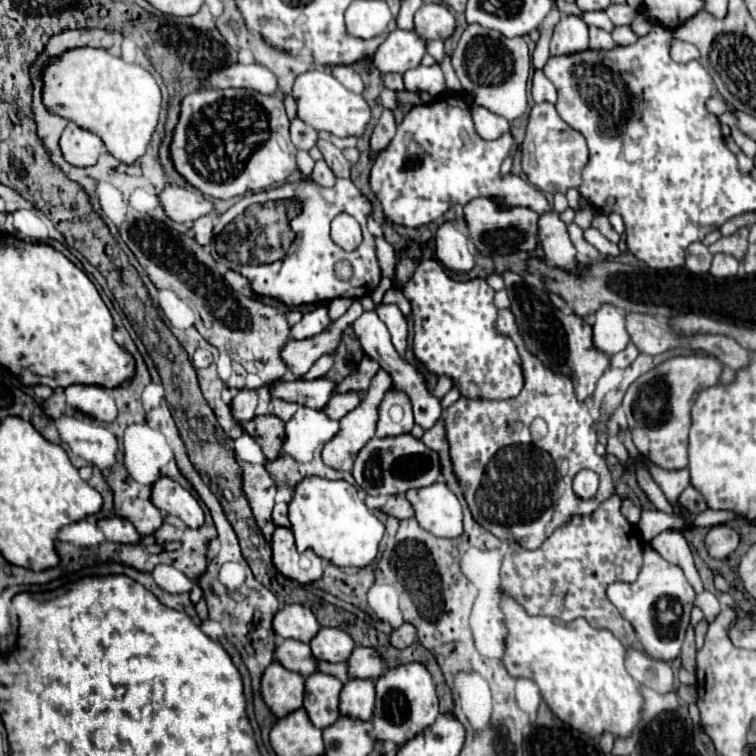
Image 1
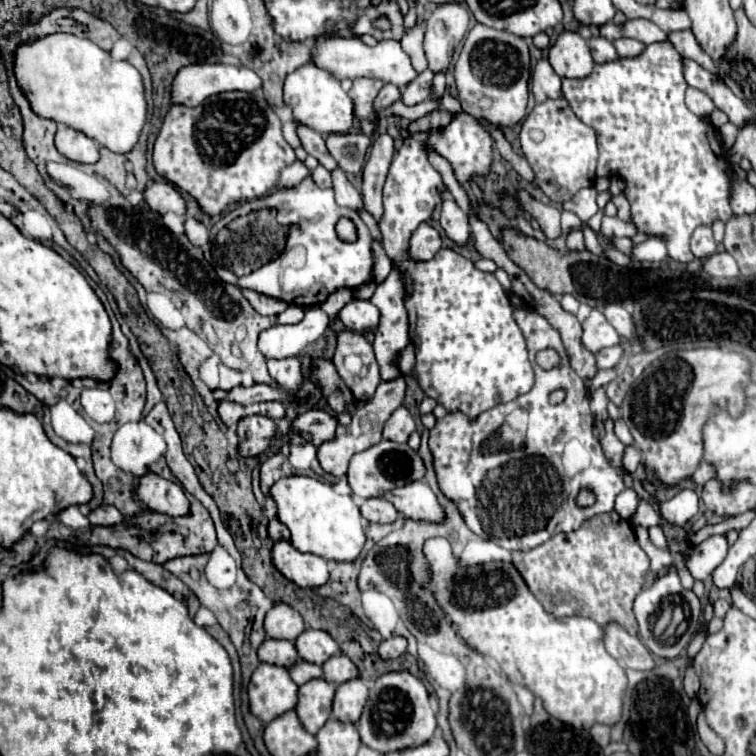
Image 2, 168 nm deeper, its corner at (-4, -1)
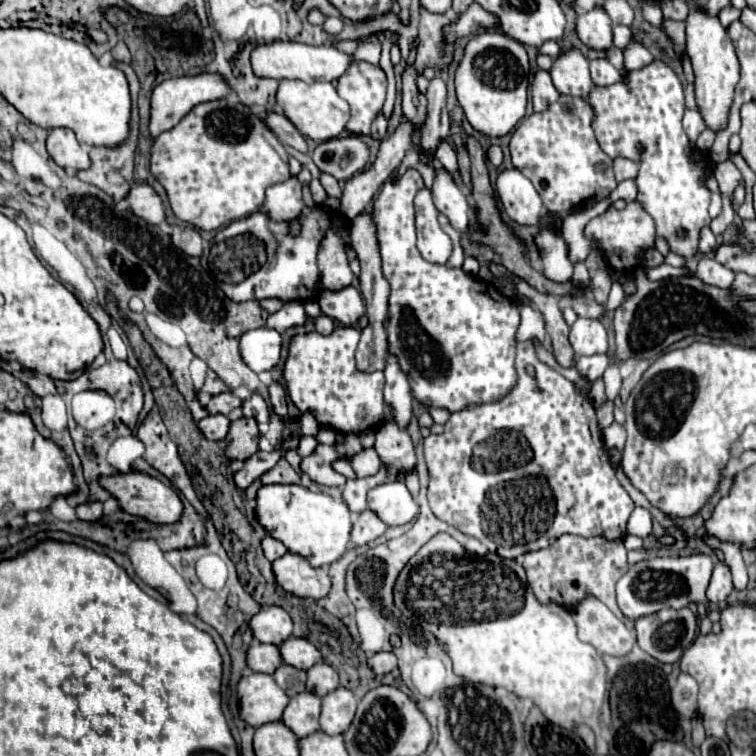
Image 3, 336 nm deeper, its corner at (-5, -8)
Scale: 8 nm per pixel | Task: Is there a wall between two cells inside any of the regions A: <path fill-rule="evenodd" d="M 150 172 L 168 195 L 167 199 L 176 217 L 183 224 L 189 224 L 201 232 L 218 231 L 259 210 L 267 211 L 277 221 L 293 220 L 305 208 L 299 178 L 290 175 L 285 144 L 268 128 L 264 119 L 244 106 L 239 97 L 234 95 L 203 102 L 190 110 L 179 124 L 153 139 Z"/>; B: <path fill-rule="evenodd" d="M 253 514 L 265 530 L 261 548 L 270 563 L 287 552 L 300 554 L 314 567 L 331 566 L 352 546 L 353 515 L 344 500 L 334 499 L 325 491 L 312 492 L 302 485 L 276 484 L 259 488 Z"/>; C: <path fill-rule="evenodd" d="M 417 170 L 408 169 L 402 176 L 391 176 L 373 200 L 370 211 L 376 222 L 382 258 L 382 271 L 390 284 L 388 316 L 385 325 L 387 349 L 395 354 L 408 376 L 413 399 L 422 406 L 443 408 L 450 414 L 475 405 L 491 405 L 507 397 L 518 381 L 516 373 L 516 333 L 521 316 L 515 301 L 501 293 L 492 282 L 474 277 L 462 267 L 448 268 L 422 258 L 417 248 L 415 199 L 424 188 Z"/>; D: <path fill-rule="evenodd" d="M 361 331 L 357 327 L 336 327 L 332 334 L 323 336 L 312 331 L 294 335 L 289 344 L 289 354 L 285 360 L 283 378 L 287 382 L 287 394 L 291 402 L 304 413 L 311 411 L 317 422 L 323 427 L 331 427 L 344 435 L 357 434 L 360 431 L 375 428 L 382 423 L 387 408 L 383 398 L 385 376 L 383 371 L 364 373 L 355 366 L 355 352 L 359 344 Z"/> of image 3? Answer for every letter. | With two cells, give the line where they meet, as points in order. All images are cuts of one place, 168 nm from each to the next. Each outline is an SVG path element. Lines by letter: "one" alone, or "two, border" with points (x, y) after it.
A: two, border (291, 176), (272, 183), (265, 190), (265, 199), (260, 209)
B: two, border (265, 533), (267, 532), (278, 539), (287, 550)
C: one
D: one

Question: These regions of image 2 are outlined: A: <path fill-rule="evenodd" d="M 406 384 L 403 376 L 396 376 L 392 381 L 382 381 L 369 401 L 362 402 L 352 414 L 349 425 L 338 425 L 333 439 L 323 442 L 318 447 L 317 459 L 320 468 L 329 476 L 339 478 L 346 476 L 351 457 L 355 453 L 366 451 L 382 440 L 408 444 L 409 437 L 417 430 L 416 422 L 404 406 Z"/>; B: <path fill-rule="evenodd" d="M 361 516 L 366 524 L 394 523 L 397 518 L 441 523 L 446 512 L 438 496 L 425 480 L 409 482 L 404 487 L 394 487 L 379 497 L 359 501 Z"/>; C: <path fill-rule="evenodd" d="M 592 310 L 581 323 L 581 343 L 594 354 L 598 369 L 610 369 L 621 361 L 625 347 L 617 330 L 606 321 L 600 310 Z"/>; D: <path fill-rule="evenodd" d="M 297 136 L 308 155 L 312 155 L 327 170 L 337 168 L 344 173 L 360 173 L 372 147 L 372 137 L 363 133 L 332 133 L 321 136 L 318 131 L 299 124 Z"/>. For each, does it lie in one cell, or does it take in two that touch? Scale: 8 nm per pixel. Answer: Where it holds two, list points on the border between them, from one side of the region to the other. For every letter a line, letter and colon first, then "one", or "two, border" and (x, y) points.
A: two, border (403, 406), (399, 406), (382, 426), (382, 439)
B: two, border (379, 496), (390, 502), (401, 516)
C: two, border (621, 345), (606, 346), (594, 354)
D: two, border (325, 137), (326, 150), (338, 167)

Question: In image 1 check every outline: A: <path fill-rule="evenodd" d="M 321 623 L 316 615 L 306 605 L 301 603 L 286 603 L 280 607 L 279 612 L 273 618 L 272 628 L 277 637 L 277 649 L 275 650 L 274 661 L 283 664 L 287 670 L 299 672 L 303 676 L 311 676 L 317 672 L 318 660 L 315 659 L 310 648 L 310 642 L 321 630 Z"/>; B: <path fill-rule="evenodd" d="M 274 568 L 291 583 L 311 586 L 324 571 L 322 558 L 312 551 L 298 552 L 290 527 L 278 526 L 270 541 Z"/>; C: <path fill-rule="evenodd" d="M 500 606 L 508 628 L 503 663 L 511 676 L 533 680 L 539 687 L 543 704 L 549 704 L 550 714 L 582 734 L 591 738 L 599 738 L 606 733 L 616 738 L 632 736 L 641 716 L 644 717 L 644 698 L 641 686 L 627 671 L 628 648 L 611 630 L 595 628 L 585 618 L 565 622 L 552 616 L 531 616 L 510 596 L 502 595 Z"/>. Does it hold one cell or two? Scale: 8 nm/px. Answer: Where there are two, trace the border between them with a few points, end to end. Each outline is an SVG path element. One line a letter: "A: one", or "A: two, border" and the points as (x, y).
A: two, border (279, 640), (291, 638), (309, 644)
B: one
C: one

